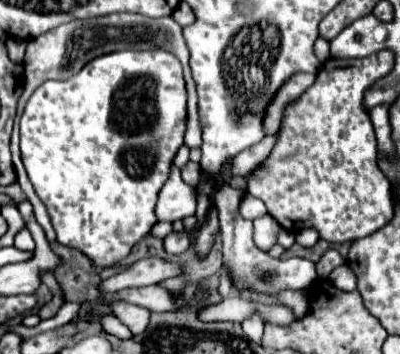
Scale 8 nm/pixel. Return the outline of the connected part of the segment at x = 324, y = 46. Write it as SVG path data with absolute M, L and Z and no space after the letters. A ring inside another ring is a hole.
M317 39L315 41L315 47L313 47L313 51L315 51L315 55L317 55L317 59L321 61L321 63L325 63L331 55L329 55L329 41L325 41L325 39Z

